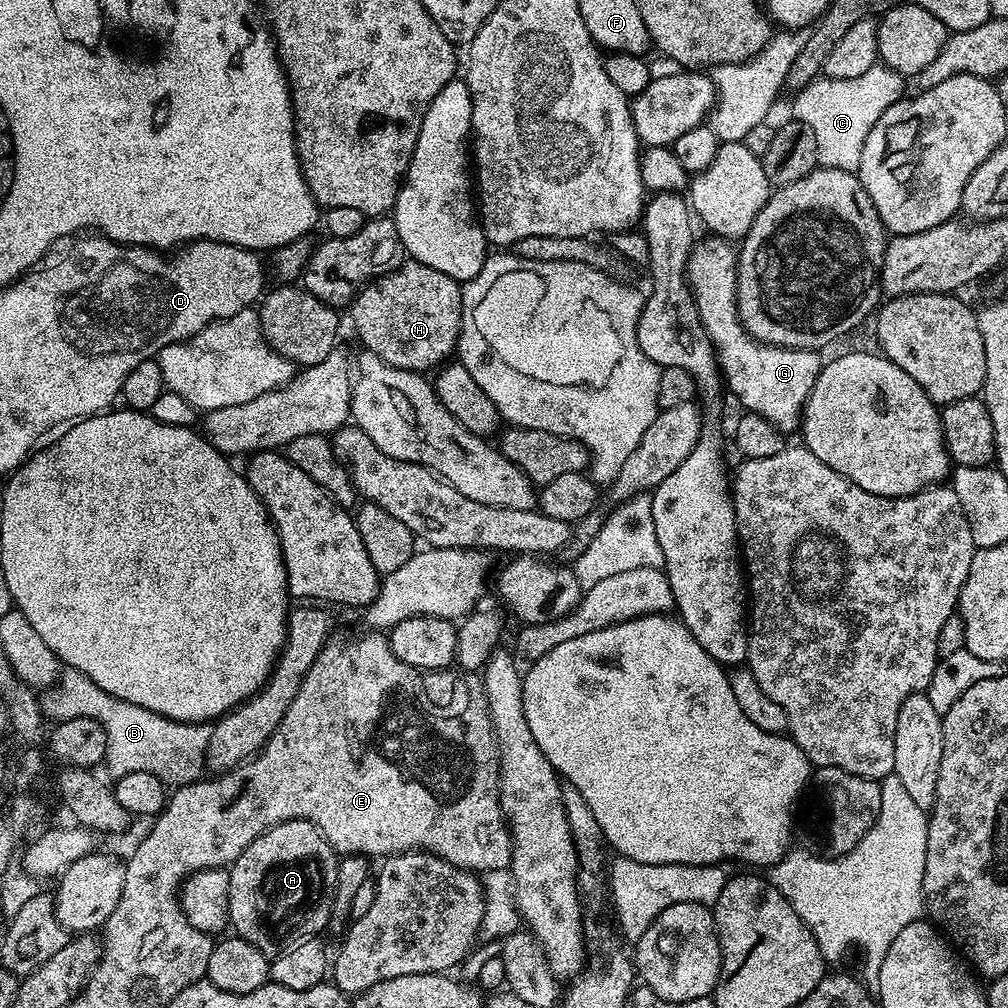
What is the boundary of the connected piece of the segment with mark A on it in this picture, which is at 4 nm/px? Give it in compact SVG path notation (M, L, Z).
M291 820L266 830L230 865L231 931L269 958L300 940L319 937L332 918L337 863L337 853L310 822Z

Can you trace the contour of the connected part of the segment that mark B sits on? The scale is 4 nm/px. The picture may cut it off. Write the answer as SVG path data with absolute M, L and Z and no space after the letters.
M65 667L56 677L55 683L42 696L42 712L49 721L59 722L70 718L94 718L106 730L106 754L104 764L112 778L131 774L134 771L148 771L168 786L193 784L201 779L205 771L204 755L210 746L212 724L187 724L154 714L134 702L114 698L102 690L86 674Z

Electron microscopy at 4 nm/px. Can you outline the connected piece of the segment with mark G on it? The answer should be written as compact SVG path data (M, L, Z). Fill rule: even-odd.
M711 234L695 245L692 257L688 260L686 273L687 283L692 289L692 297L696 299L698 314L702 318L702 326L714 346L720 361L723 383L736 395L744 412L753 412L766 422L774 422L778 430L785 434L799 429L804 414L804 403L810 398L810 390L814 390L814 382L822 367L821 353L811 348L779 348L773 344L759 344L750 333L744 330L744 324L736 315L736 261L738 252L729 241Z

